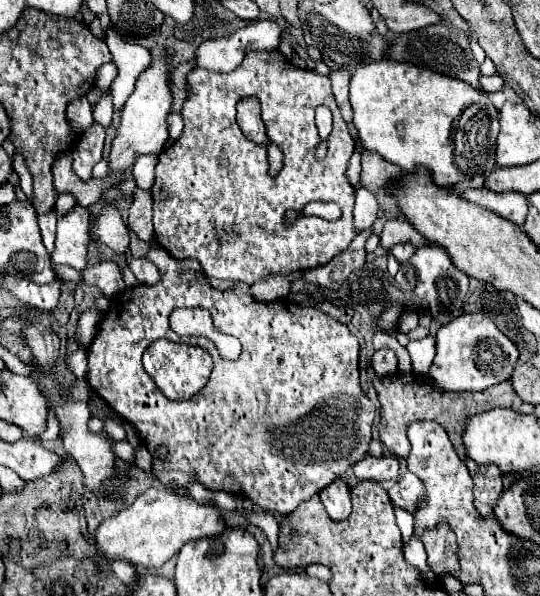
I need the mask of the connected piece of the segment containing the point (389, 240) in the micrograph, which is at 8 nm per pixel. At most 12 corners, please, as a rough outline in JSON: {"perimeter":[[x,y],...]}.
{"perimeter":[[388,221],[380,233],[380,245],[410,243],[416,249],[432,243],[408,221]]}

